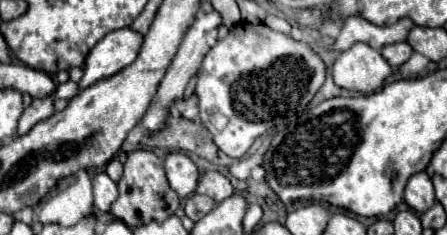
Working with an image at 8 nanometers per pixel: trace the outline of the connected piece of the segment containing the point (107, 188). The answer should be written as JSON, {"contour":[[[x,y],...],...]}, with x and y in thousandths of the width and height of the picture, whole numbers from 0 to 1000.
{"contour":[[[215,736],[210,762],[210,881],[224,898],[242,898],[246,872],[260,855],[264,838],[264,804],[260,779],[242,753],[242,736]]]}

